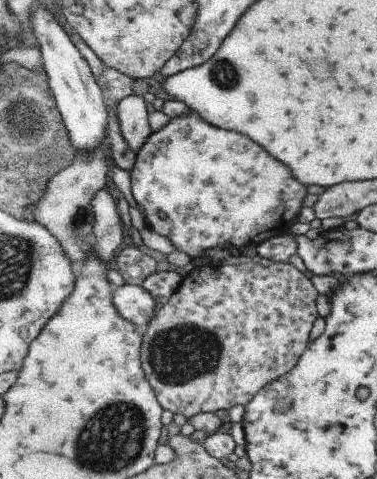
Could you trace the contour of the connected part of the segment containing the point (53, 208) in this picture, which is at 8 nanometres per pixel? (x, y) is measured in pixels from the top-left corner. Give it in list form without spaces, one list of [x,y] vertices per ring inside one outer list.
[[[109,139],[98,151],[90,155],[76,156],[73,166],[56,174],[52,185],[48,186],[48,193],[36,204],[34,221],[47,227],[51,234],[56,236],[56,239],[62,243],[67,258],[76,268],[82,268],[91,258],[96,225],[93,201],[106,186],[106,174],[108,174],[106,153],[108,152],[110,153]]]

